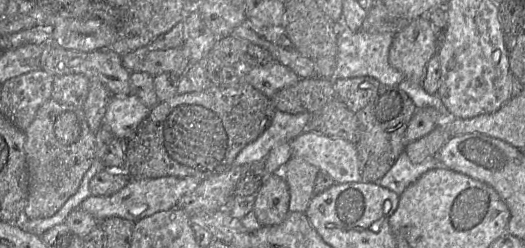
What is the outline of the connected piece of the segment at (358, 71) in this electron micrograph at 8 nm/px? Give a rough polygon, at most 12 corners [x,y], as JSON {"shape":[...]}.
{"shape":[[341,27],[334,79],[372,77],[398,86],[394,35]]}

